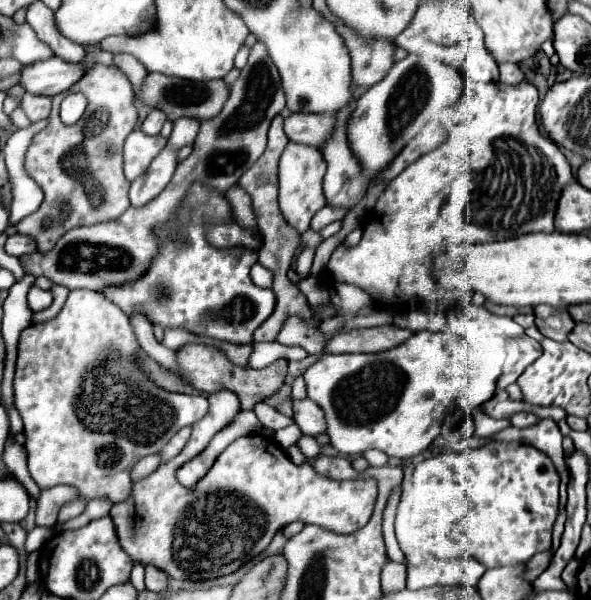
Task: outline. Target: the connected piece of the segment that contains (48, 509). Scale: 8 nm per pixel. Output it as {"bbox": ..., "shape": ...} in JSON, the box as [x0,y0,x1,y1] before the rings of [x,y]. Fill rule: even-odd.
{"bbox":[37,486,77,528],"shape":[[[55,486],[43,490],[37,502],[37,526],[47,526],[47,528],[55,526],[59,508],[73,498],[77,498],[77,490],[73,490],[71,486]]]}

